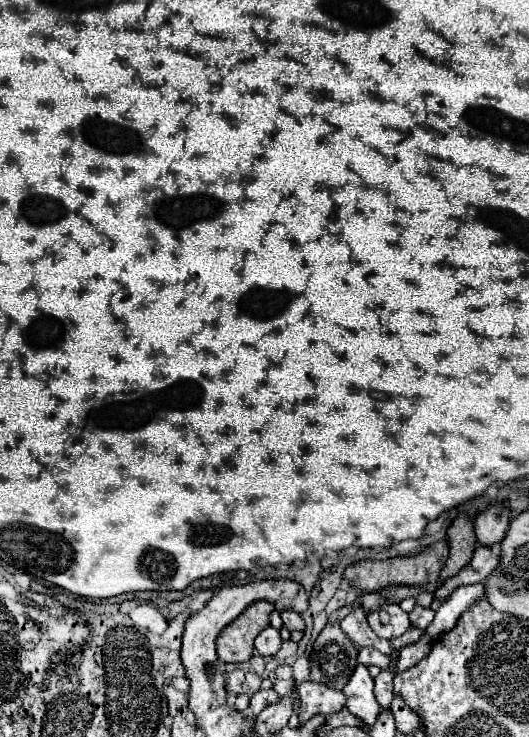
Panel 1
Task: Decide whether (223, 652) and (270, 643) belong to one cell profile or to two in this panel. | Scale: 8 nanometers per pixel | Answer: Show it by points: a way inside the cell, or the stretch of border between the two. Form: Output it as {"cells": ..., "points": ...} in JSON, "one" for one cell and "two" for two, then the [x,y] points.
{"cells":"two","points":[[255,654],[254,643],[256,637],[262,631],[264,631],[266,627],[270,626]]}

